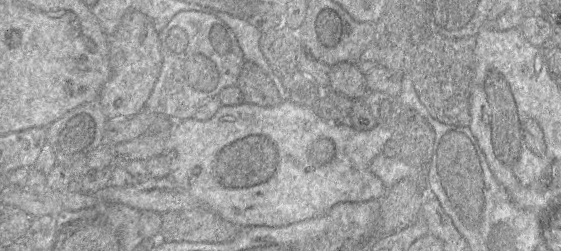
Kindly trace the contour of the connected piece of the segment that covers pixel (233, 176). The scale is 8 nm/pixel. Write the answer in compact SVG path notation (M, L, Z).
M289 99L283 100L274 107L261 107L244 102L244 104L233 106L222 106L209 120L200 121L194 117L178 121L165 145L165 153L171 160L170 177L180 187L187 190L191 196L196 198L211 211L215 212L225 220L238 227L248 226L286 226L303 220L315 218L327 213L334 205L343 202L365 202L369 200L382 199L387 189L382 181L375 176L370 163L374 157L382 153L383 147L393 138L394 127L375 126L371 130L357 130L348 121L341 125L334 125L322 119L313 108L299 106Z

